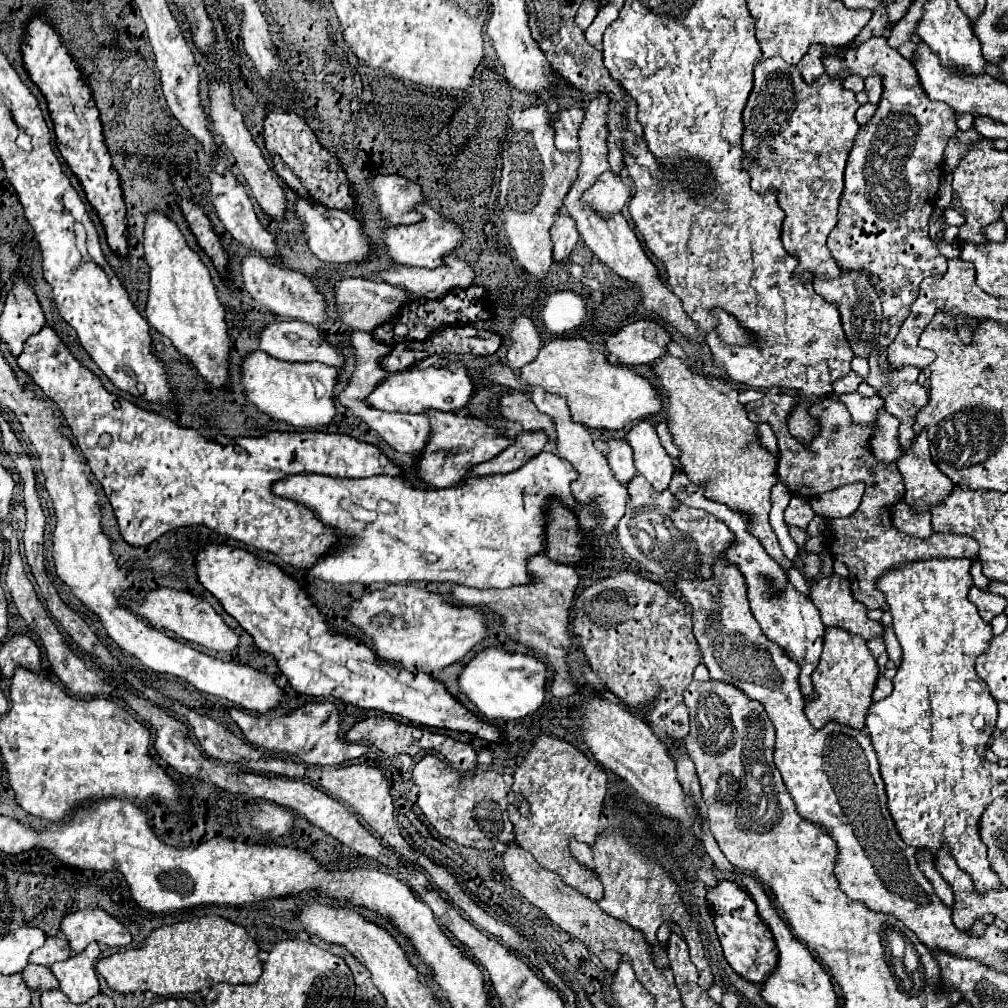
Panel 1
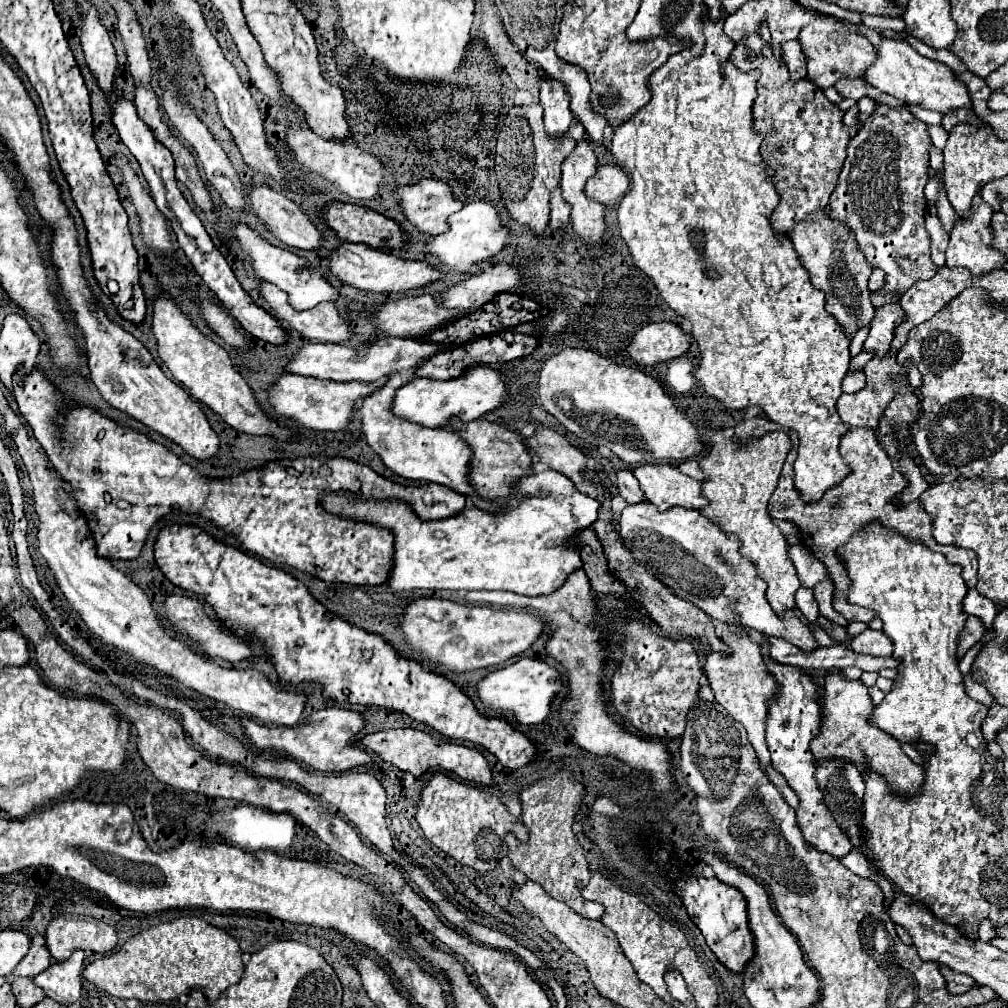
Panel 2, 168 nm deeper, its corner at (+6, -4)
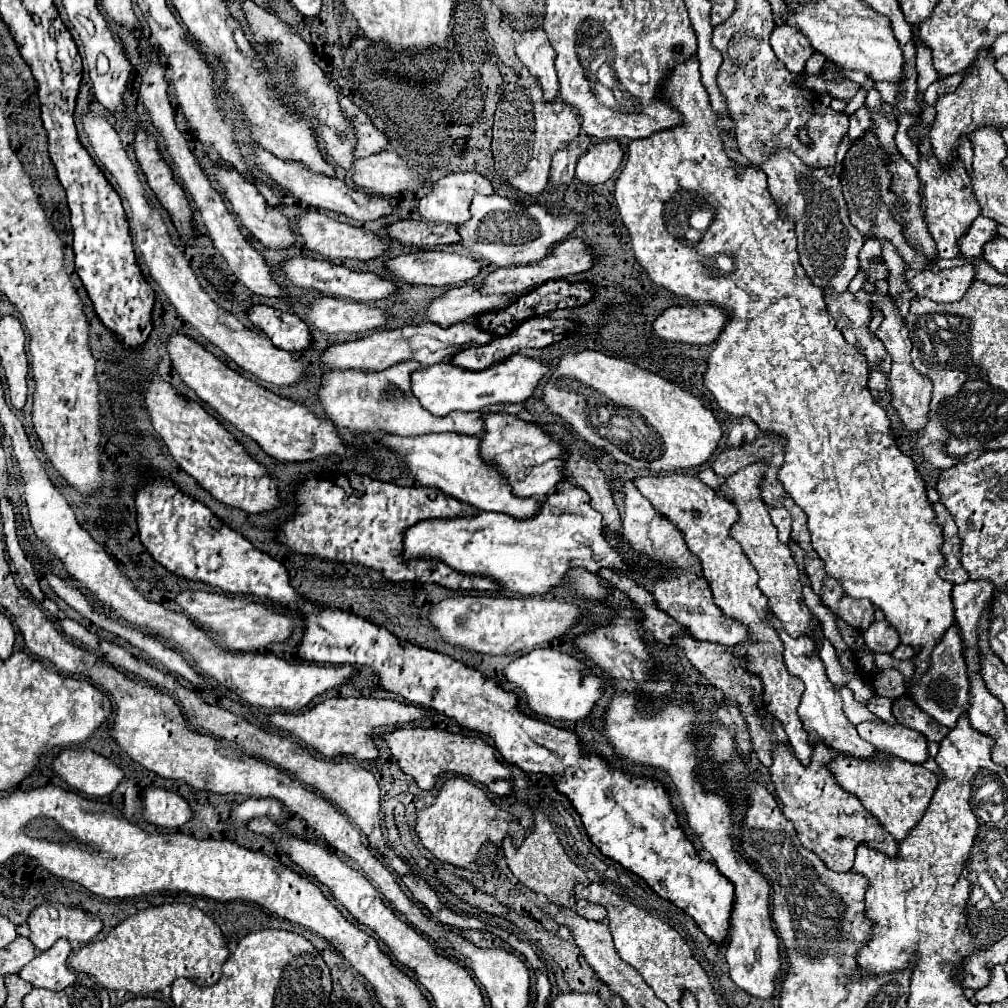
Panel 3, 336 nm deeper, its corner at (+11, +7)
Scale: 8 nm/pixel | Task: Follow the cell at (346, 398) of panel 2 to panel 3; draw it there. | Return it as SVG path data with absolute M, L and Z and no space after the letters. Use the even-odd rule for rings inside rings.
M402 361L398 365L392 365L390 369L378 371L378 373L356 373L356 371L326 371L320 377L320 387L316 389L316 395L324 407L324 415L328 421L332 421L336 427L348 427L358 431L384 431L394 435L426 435L426 433L460 433L460 435L480 435L484 431L484 417L488 411L502 411L502 413L518 413L524 409L524 405L498 405L498 407L486 407L478 413L458 413L450 417L434 417L430 411L426 411L410 393L410 373L420 369L418 361ZM394 383L400 387L406 397L390 399L386 397L386 387Z

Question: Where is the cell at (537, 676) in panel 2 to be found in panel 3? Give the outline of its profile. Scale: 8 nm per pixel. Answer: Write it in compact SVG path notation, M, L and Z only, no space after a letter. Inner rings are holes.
M534 649L526 655L520 655L506 665L502 675L526 695L528 707L536 715L552 721L584 719L602 695L602 681L594 675L588 675L574 657L556 649Z

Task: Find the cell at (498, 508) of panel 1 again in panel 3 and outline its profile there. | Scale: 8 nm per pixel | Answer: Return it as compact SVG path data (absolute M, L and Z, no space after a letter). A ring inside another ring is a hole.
M570 479L558 483L556 491L546 495L540 503L540 511L530 519L516 519L506 513L494 511L478 511L472 517L452 517L452 519L426 519L418 521L416 525L408 527L404 533L404 553L406 561L416 561L424 557L438 559L448 567L468 573L468 575L482 575L494 579L502 589L520 593L520 595L542 595L548 593L552 587L564 583L564 575L572 567L584 567L592 573L600 571L602 567L608 569L626 569L626 563L616 553L616 549L608 543L604 535L602 515L590 507L590 495L574 485Z

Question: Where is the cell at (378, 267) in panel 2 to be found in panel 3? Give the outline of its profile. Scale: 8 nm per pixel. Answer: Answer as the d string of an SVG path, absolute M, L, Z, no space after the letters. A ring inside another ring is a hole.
M416 251L404 253L384 261L388 273L396 279L416 285L458 285L478 275L480 265L468 257L458 253L444 253L444 251Z

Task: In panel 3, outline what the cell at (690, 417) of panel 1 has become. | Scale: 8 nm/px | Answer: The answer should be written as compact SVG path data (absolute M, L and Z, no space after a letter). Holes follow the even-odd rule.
M766 459L754 461L752 465L742 467L738 473L734 473L734 477L730 475L724 479L724 483L716 489L716 493L728 497L740 511L740 519L738 519L738 523L732 525L730 535L742 545L752 567L758 571L758 577L760 577L758 587L768 597L768 605L770 605L772 613L782 621L784 631L792 637L812 635L812 627L810 627L810 615L812 613L802 603L802 583L800 583L798 567L792 559L790 549L784 543L780 543L778 531L770 521L768 507L764 505L764 501L760 497L760 483L768 471L766 467L768 467Z

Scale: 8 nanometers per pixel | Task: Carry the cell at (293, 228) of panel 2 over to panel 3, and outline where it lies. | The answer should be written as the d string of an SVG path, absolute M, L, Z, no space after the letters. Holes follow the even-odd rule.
M306 209L304 213L300 213L296 217L296 229L298 229L298 235L302 237L302 243L306 245L306 249L318 251L320 255L324 255L328 259L348 257L348 259L368 261L368 259L380 257L388 249L388 245L382 243L376 235L362 231L362 229L356 229L356 227L350 227L350 225L344 225L340 221L334 221L332 217L320 213L318 209Z

